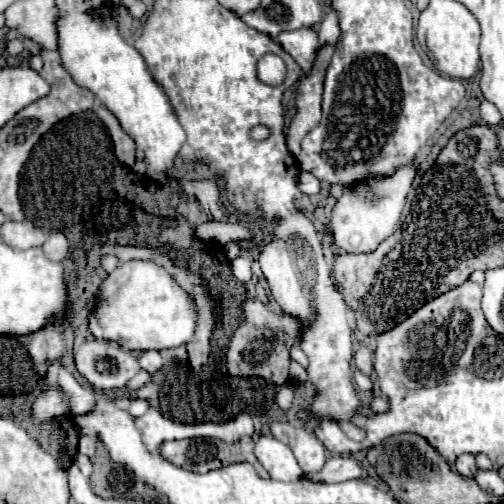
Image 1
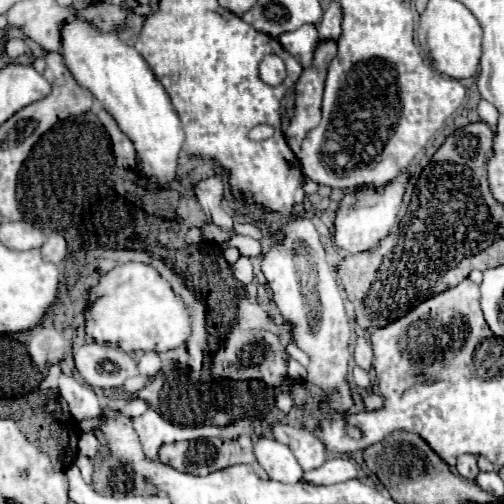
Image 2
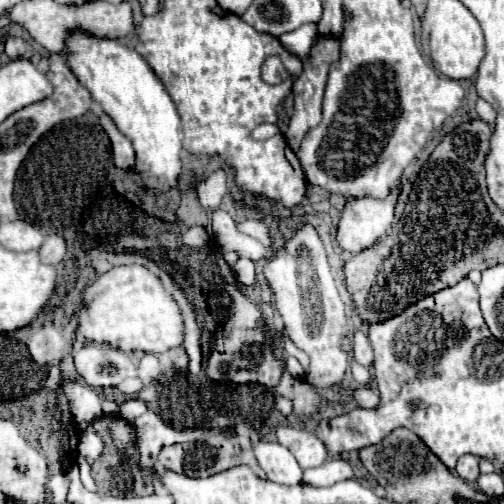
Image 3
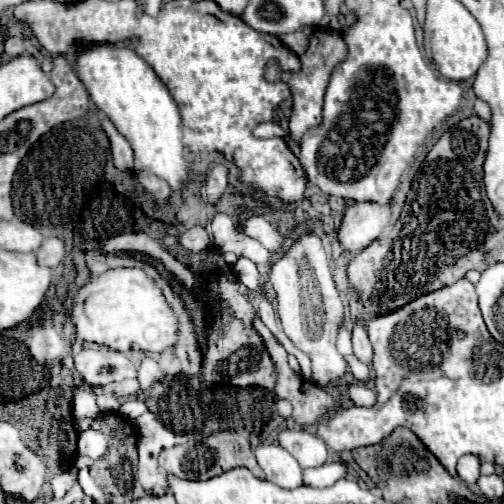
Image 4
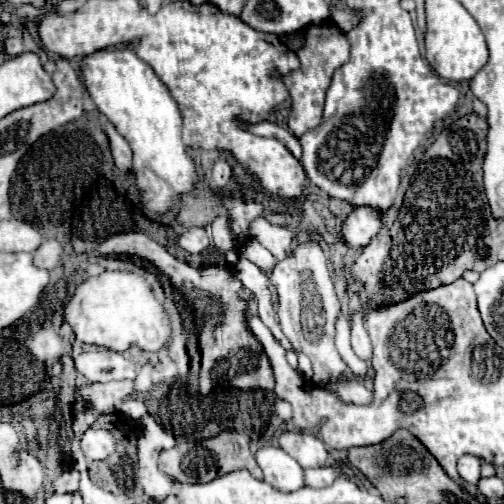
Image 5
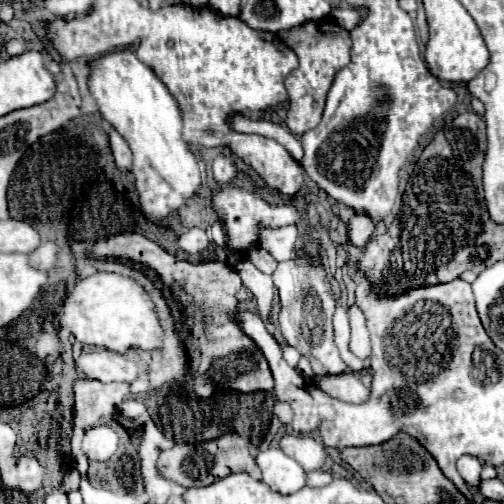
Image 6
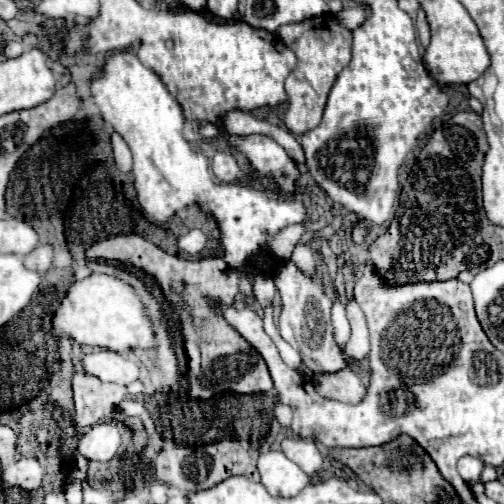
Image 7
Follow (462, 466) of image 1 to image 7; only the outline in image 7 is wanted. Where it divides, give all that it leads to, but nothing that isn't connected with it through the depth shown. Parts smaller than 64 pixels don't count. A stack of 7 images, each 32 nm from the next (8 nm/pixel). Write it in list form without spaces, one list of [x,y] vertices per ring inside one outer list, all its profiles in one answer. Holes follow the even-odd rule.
[[[464,456],[458,460],[458,472],[464,478],[464,482],[468,482],[468,486],[474,486],[480,480],[482,468],[484,464],[474,456]]]

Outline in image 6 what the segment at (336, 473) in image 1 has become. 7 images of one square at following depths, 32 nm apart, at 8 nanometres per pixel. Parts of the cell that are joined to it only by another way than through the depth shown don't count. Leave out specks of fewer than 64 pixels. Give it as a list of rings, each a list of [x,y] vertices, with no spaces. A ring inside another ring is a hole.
[[[316,470],[316,472],[308,472],[308,486],[324,486],[332,480],[330,472],[324,470]]]

